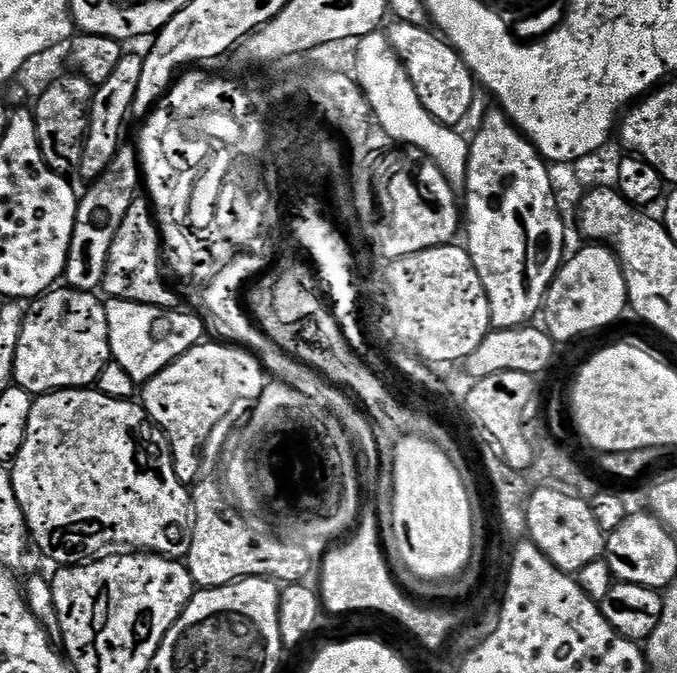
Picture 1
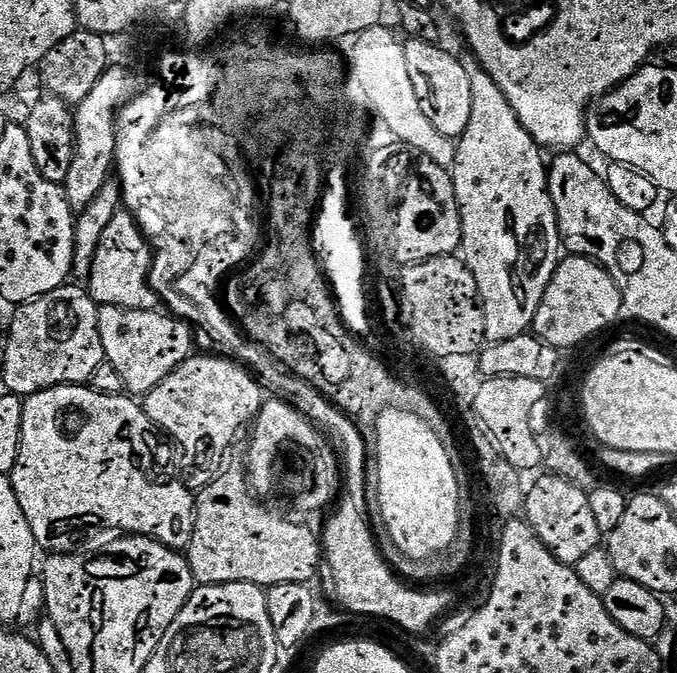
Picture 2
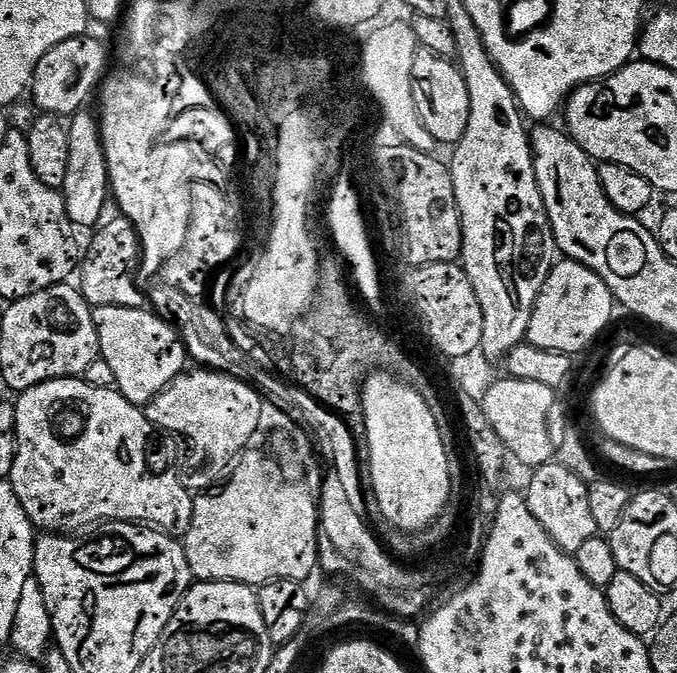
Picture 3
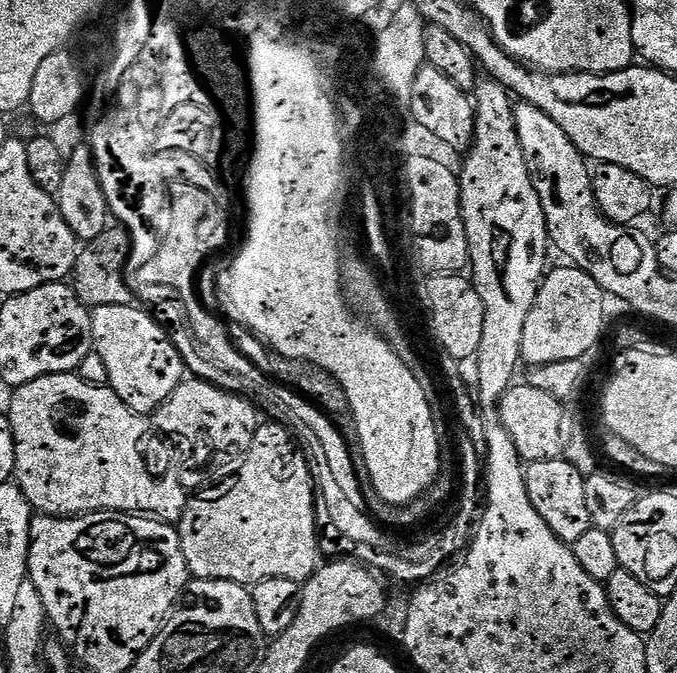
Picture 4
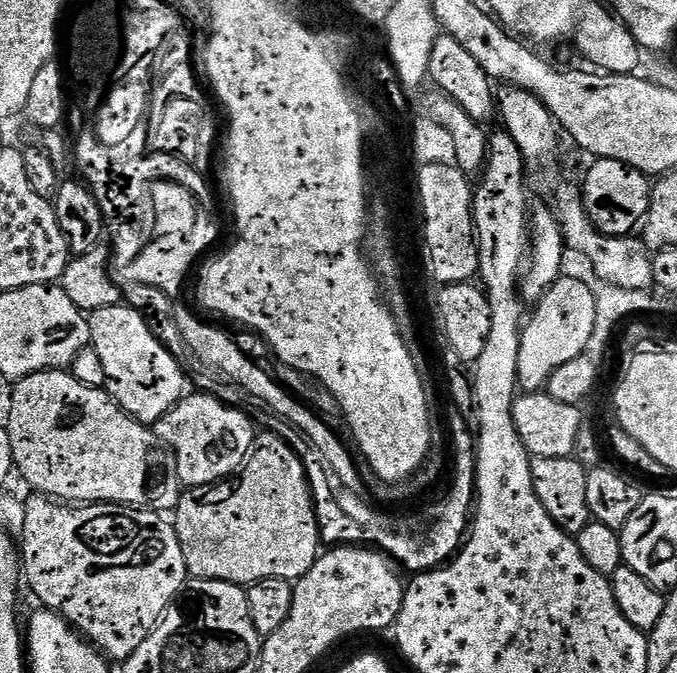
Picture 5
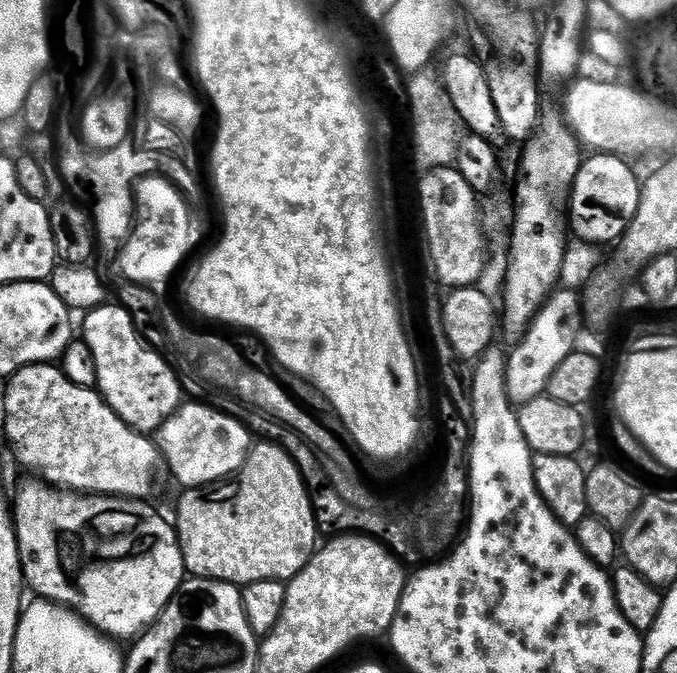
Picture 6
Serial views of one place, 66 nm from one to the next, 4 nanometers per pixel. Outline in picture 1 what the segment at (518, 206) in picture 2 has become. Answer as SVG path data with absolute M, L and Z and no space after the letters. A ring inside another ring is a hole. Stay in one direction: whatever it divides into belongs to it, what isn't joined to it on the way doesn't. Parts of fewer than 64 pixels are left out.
M495 111L481 122L476 137L471 137L468 146L468 172L462 185L462 212L466 217L466 232L468 228L466 247L474 262L474 270L478 270L478 278L482 278L482 286L486 286L486 298L490 298L492 327L519 328L527 325L532 320L531 316L543 309L547 290L566 259L566 223L555 204L549 165L544 157L503 111Z

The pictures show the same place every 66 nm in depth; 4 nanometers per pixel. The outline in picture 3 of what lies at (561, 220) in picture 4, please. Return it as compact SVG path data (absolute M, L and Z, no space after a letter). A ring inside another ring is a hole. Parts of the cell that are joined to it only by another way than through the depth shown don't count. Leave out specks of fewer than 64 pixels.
M535 125L529 140L535 158L535 178L550 218L557 251L596 274L600 273L600 268L608 268L612 260L632 260L632 232L640 236L644 222L614 207L602 190L597 163L568 133L552 126Z

